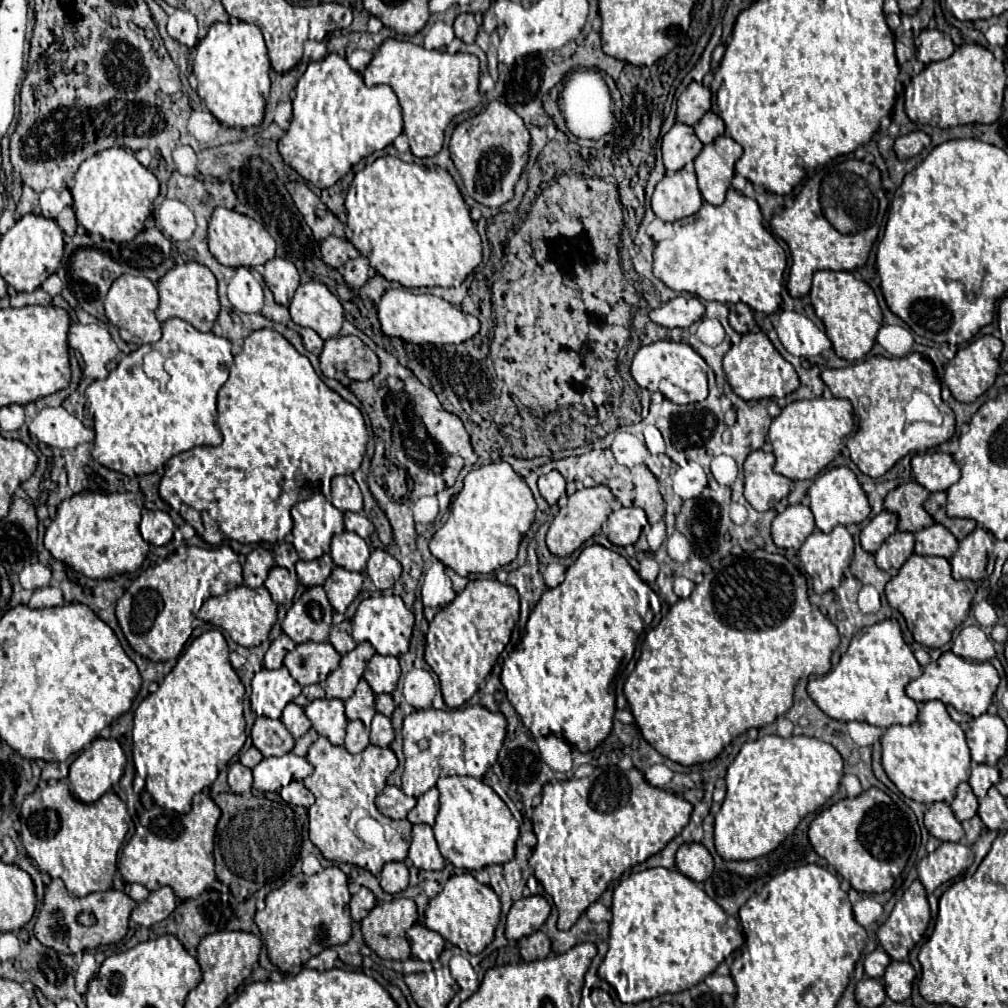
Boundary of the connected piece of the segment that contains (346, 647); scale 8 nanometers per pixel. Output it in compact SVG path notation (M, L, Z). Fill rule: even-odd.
M345 620L337 626L333 626L331 630L331 636L329 636L329 642L333 644L333 648L343 656L347 652L351 652L355 648L355 642L351 638L351 622Z

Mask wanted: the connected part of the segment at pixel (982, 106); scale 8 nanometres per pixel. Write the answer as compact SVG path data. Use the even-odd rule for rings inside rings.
M963 44L955 54L941 62L925 66L905 88L905 112L913 122L940 128L961 124L993 124L1001 116L1005 92L1003 62L979 44ZM931 122L931 124L929 124Z

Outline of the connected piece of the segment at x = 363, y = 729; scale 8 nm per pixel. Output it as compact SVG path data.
M353 720L347 724L347 738L345 748L351 754L359 754L369 746L369 728L365 724L359 724L359 720Z

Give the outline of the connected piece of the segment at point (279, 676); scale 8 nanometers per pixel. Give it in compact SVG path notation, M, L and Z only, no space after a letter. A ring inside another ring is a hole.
M279 668L275 672L271 670L259 670L255 676L253 676L253 682L251 682L251 708L257 716L267 716L267 718L273 718L273 720L279 720L281 718L281 712L283 708L293 702L299 694L301 694L301 686L291 678L291 674L287 672L287 668Z

